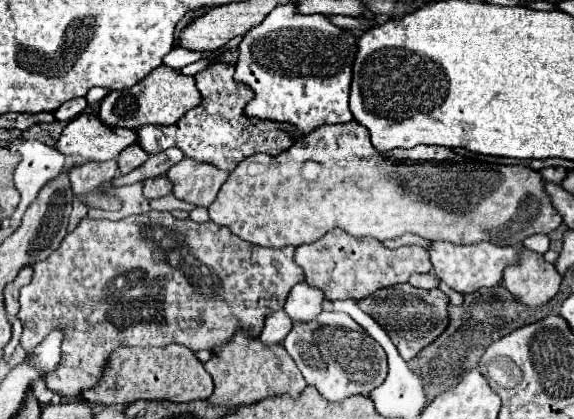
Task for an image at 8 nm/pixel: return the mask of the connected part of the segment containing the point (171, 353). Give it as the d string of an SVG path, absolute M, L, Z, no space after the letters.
M168 345L164 349L142 349L142 347L120 347L114 351L102 381L98 387L84 391L82 397L90 403L132 403L138 399L168 399L168 401L194 401L194 399L208 399L212 395L214 383L210 373L204 369L204 363L196 357L194 351L182 345Z

